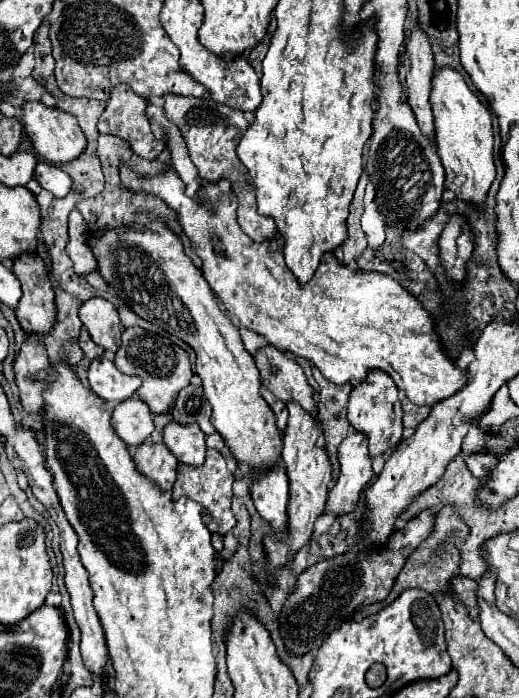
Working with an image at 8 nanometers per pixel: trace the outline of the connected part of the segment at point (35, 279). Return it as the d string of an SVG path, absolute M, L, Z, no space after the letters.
M38 254L20 256L14 260L14 274L22 282L24 292L16 308L16 318L22 330L40 336L48 334L52 324L56 324L56 302L46 264Z

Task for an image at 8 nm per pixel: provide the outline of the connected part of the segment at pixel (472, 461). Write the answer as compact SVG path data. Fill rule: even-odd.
M474 452L474 454L468 454L468 458L466 458L464 462L466 462L466 466L470 468L470 472L472 472L476 478L486 480L488 470L492 468L492 464L496 466L496 456L486 454L486 452Z

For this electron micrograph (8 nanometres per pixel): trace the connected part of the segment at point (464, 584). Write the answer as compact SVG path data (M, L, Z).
M464 576L452 578L452 592L454 592L454 596L468 606L468 610L470 610L474 620L478 620L478 614L480 614L480 606L476 604L476 584L478 582L472 580L472 578L464 578Z

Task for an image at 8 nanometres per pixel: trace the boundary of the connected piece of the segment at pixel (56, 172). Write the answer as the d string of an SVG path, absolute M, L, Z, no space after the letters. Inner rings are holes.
M40 162L36 166L34 178L40 182L42 188L50 190L56 198L64 198L72 188L72 178L64 170L60 170L58 166L52 166L46 162Z

